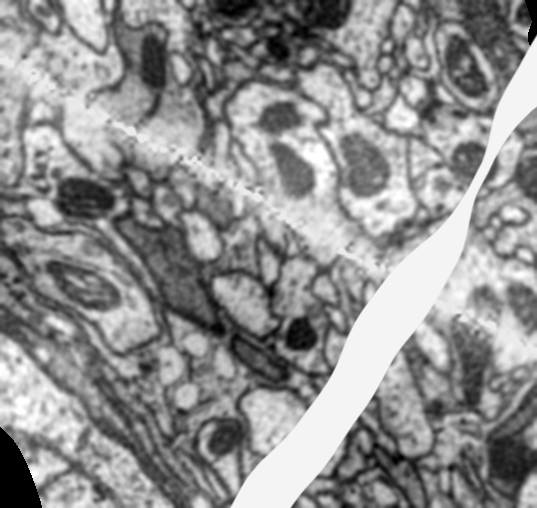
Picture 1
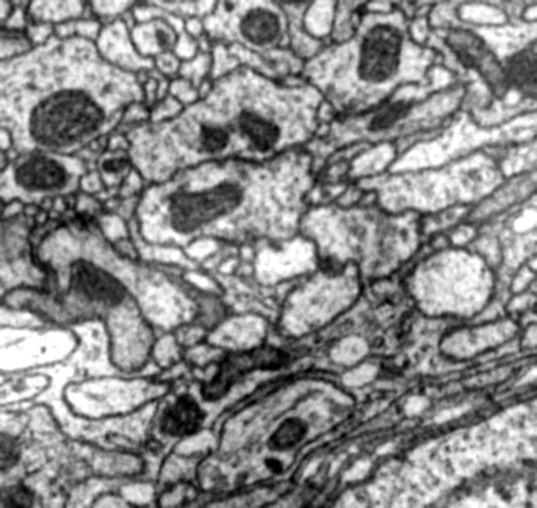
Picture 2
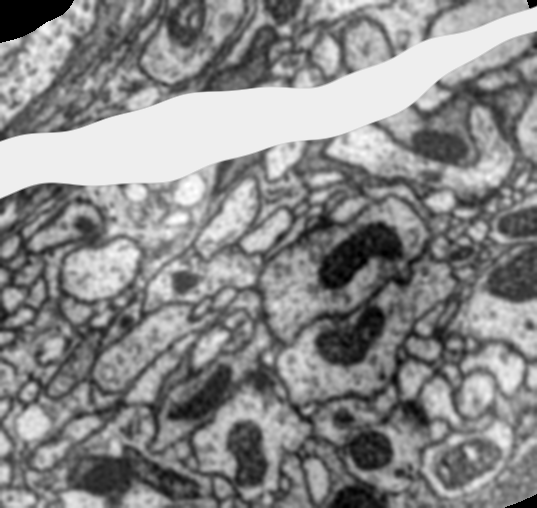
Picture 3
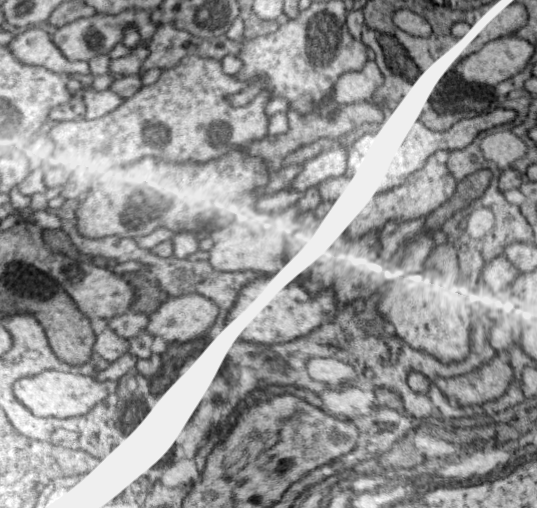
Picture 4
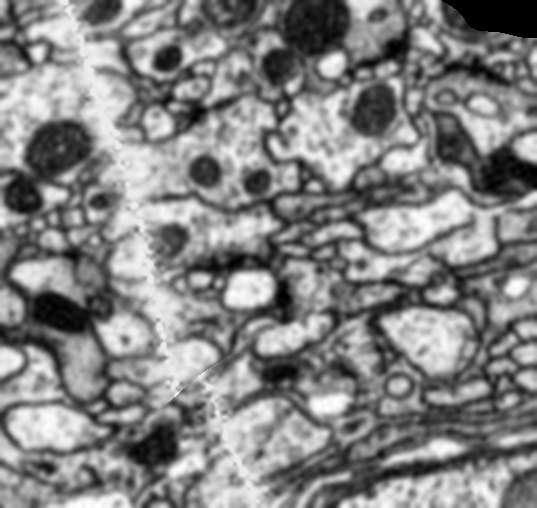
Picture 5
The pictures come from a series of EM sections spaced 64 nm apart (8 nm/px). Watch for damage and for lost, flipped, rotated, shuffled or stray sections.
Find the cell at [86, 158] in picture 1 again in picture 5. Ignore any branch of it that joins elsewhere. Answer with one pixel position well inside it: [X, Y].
[53, 428]

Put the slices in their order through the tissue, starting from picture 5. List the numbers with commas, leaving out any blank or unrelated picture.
5, 4, 2, 3, 1

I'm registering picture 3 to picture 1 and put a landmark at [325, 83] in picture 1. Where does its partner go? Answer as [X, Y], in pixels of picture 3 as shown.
[432, 289]

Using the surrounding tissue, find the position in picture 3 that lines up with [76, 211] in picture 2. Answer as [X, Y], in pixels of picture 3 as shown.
[487, 204]

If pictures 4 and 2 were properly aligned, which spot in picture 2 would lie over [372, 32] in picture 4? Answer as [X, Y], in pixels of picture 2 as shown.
[437, 35]

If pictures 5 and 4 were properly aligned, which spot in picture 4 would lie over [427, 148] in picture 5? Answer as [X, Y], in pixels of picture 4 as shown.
[374, 71]

